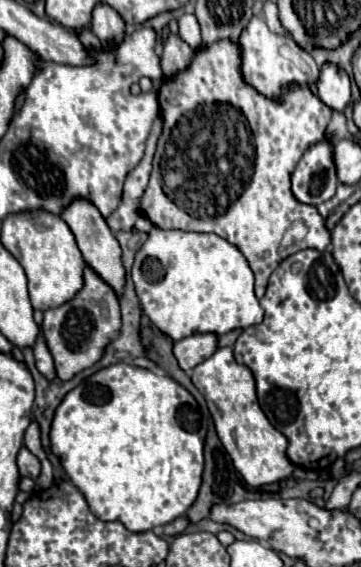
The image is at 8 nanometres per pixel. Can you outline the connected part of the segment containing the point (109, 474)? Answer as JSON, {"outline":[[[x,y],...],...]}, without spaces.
{"outline":[[[115,363],[65,395],[51,425],[51,453],[61,461],[69,481],[81,489],[93,515],[101,521],[121,521],[129,531],[141,533],[183,517],[195,503],[205,465],[205,437],[207,421],[185,387],[167,375]]]}

